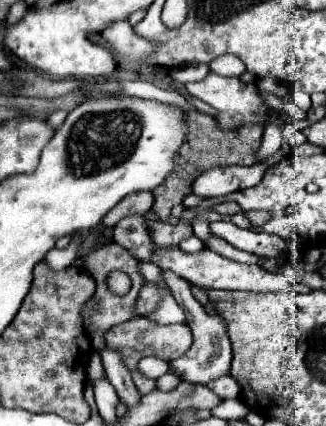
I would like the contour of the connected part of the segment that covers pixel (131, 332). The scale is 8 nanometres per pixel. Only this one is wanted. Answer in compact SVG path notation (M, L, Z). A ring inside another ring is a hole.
M143 318L143 324L119 324L119 326L113 326L109 328L109 332L105 332L105 342L117 350L121 350L121 354L125 356L125 364L129 366L131 374L133 374L133 380L135 380L135 386L141 394L147 394L151 390L155 390L155 382L141 376L137 372L137 362L145 356L157 356L161 360L177 360L177 356L183 356L191 344L193 344L193 336L191 336L191 330L187 324L169 324L169 326L157 326L155 322L151 322L149 318Z

